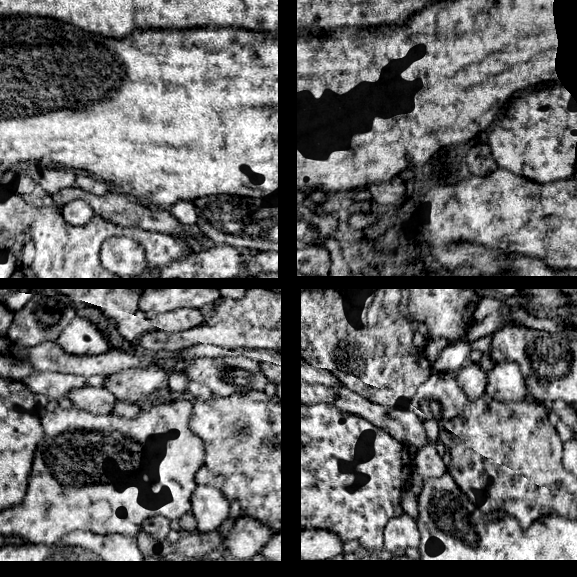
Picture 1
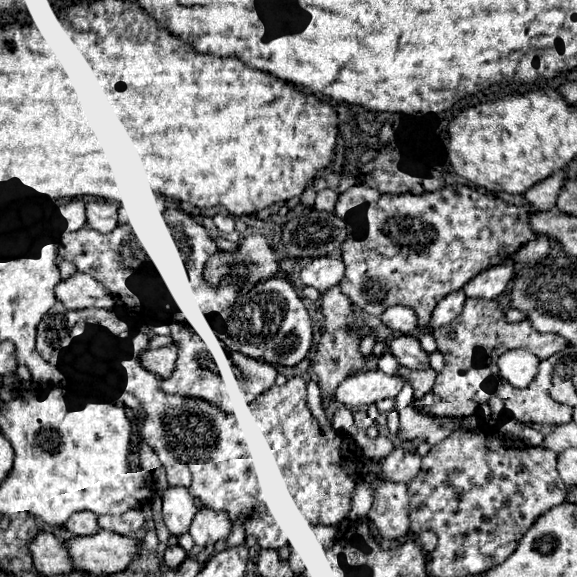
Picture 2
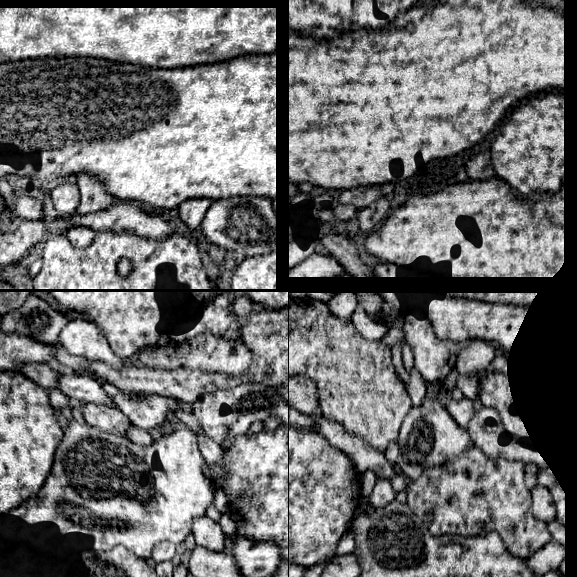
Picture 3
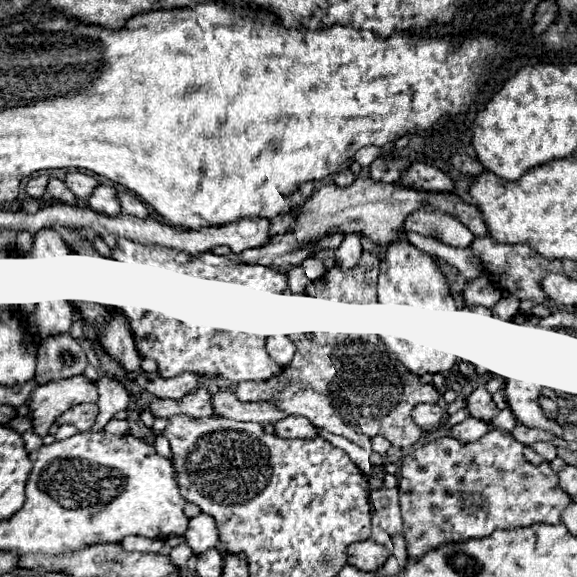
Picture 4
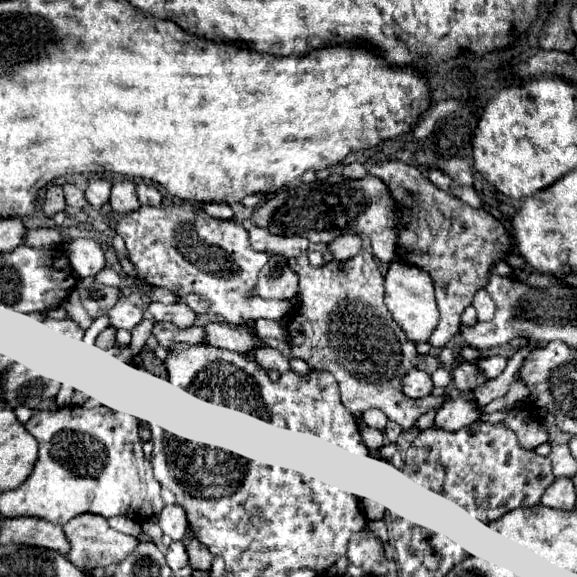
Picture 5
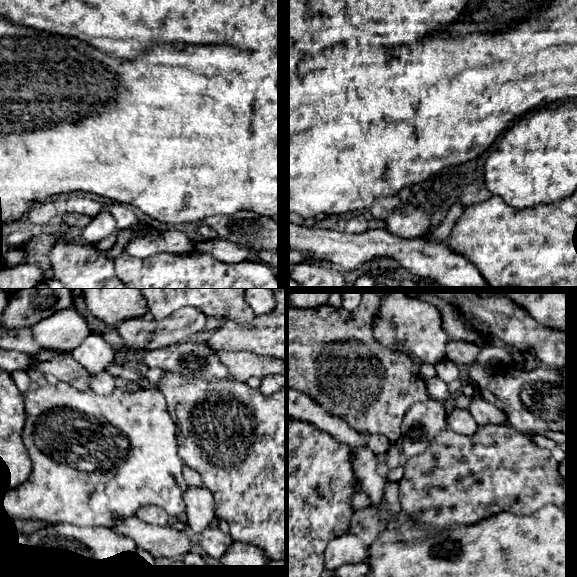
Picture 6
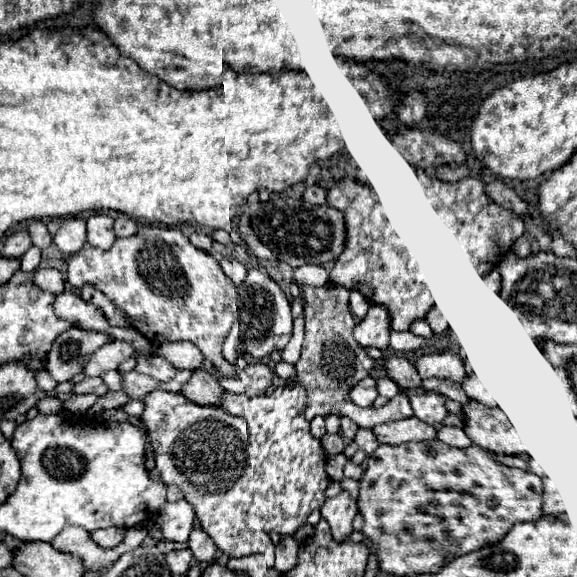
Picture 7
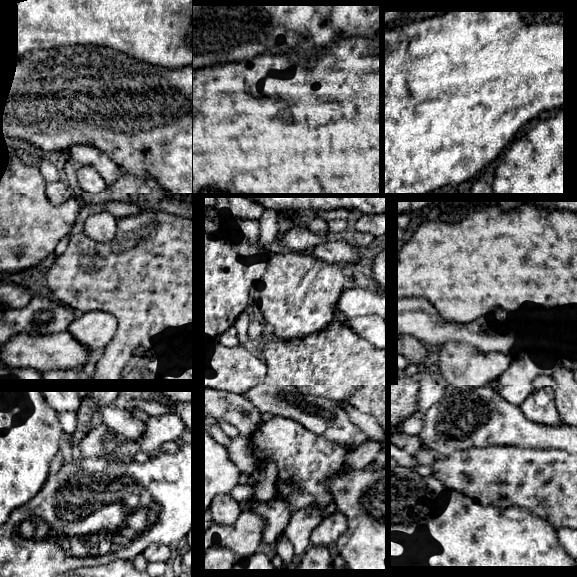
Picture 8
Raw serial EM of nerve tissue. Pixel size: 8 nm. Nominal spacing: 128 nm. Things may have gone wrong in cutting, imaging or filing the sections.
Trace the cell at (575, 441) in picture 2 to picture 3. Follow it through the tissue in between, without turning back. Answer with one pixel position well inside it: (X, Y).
(544, 508)

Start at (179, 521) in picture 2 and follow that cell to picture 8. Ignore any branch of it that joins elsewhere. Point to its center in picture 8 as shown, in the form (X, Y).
(224, 510)

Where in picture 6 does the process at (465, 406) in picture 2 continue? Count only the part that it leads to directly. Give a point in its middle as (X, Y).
(315, 348)

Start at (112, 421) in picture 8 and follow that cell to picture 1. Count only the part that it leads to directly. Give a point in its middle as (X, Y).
(55, 386)

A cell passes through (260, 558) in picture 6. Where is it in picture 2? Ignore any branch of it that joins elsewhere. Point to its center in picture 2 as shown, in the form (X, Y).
(207, 528)

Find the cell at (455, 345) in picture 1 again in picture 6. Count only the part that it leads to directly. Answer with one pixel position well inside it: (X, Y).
(438, 390)

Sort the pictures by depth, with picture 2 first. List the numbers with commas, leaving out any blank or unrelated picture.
2, 7, 5, 4, 6, 1, 3, 8

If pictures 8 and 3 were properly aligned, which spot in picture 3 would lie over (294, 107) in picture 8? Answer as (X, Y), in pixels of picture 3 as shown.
(306, 88)

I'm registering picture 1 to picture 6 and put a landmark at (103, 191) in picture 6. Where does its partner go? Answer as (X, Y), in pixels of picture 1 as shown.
(81, 165)

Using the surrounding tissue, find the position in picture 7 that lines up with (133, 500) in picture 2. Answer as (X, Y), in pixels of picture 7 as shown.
(122, 510)

